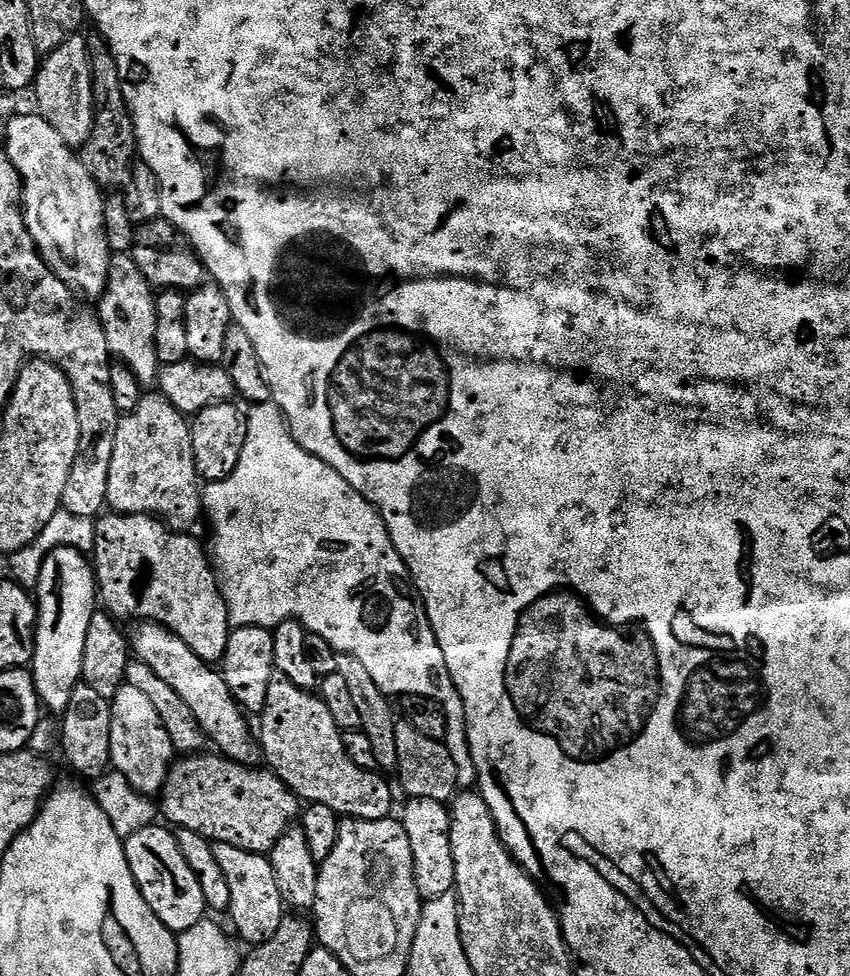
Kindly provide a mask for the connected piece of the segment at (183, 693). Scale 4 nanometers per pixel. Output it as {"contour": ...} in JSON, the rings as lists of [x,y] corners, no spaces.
{"contour":[[[140,622],[135,625],[136,633],[131,633],[130,648],[135,659],[150,666],[153,677],[160,680],[173,692],[175,699],[186,709],[187,715],[196,719],[196,724],[209,741],[217,744],[219,751],[236,764],[256,766],[261,763],[262,749],[254,735],[254,728],[248,725],[249,717],[236,703],[226,686],[223,671],[206,663],[182,638],[175,636],[169,628],[160,624]]]}

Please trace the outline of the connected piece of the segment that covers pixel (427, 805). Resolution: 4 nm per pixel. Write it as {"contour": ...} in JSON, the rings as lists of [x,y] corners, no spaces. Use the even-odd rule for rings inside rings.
{"contour":[[[411,798],[404,808],[402,823],[410,838],[410,850],[414,854],[414,882],[418,886],[421,901],[442,898],[456,886],[454,855],[450,844],[451,814],[443,800]]]}

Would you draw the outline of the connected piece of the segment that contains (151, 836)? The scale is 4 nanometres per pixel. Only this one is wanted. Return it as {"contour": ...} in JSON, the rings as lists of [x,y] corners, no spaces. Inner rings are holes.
{"contour":[[[160,822],[146,826],[138,830],[138,834],[130,834],[126,837],[124,849],[126,862],[130,862],[130,874],[134,874],[134,882],[142,898],[146,898],[146,906],[150,906],[154,914],[158,914],[158,918],[170,931],[177,934],[185,932],[190,930],[190,926],[198,926],[198,922],[205,919],[209,907],[202,894],[202,885],[198,883],[198,874],[190,870],[190,862],[186,862],[186,858],[182,855],[182,846],[178,846],[176,833],[171,827]]]}

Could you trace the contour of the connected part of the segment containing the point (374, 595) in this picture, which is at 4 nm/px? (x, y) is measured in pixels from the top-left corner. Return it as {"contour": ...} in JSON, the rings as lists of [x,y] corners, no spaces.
{"contour":[[[276,403],[252,404],[249,409],[246,412],[248,422],[246,442],[242,446],[242,458],[238,458],[238,466],[234,466],[234,474],[230,474],[225,480],[211,481],[202,492],[202,508],[207,519],[208,516],[212,519],[212,532],[216,535],[214,560],[218,565],[219,575],[222,577],[222,591],[228,607],[228,620],[233,628],[258,626],[273,630],[287,620],[299,620],[309,633],[324,638],[336,653],[353,655],[354,658],[358,658],[366,666],[367,672],[370,673],[370,677],[374,678],[377,686],[389,697],[425,696],[438,702],[448,723],[446,743],[454,758],[454,766],[458,770],[460,788],[471,789],[477,783],[477,779],[474,758],[468,745],[468,723],[466,722],[464,703],[450,678],[450,670],[446,670],[446,658],[442,658],[442,646],[438,646],[438,638],[434,634],[424,604],[409,577],[408,567],[404,564],[403,558],[398,554],[398,550],[390,538],[384,519],[380,517],[380,511],[365,496],[358,494],[358,490],[354,490],[354,486],[350,486],[350,482],[346,482],[346,478],[342,478],[342,474],[338,474],[338,470],[334,470],[314,454],[307,452],[298,443],[292,436],[292,430],[288,427],[287,420],[284,419],[284,411]]]}

